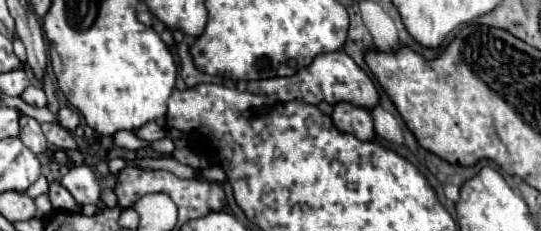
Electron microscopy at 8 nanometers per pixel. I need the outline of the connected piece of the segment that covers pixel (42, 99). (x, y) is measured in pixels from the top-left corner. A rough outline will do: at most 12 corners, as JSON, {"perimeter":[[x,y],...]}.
{"perimeter":[[34,85],[24,89],[20,99],[34,107],[46,107],[46,95]]}

